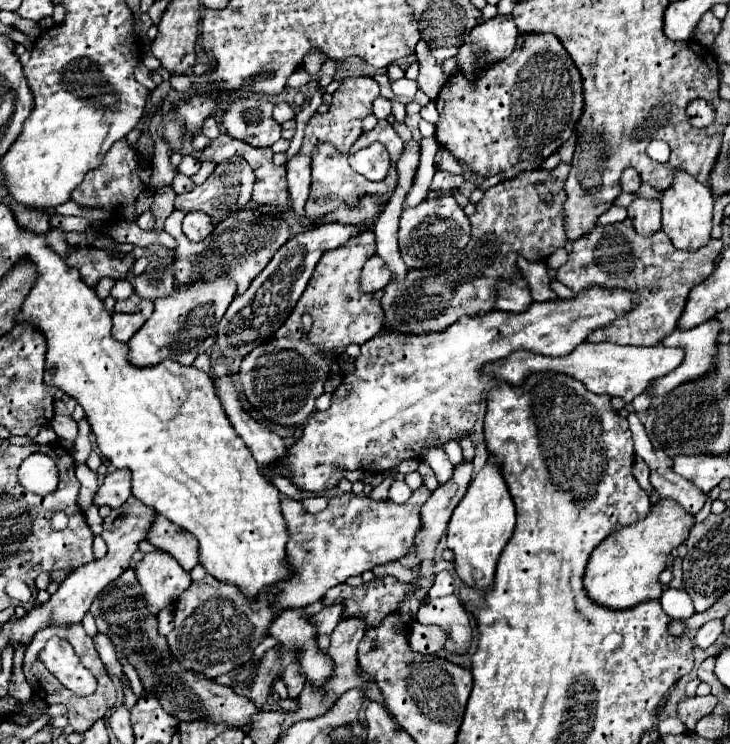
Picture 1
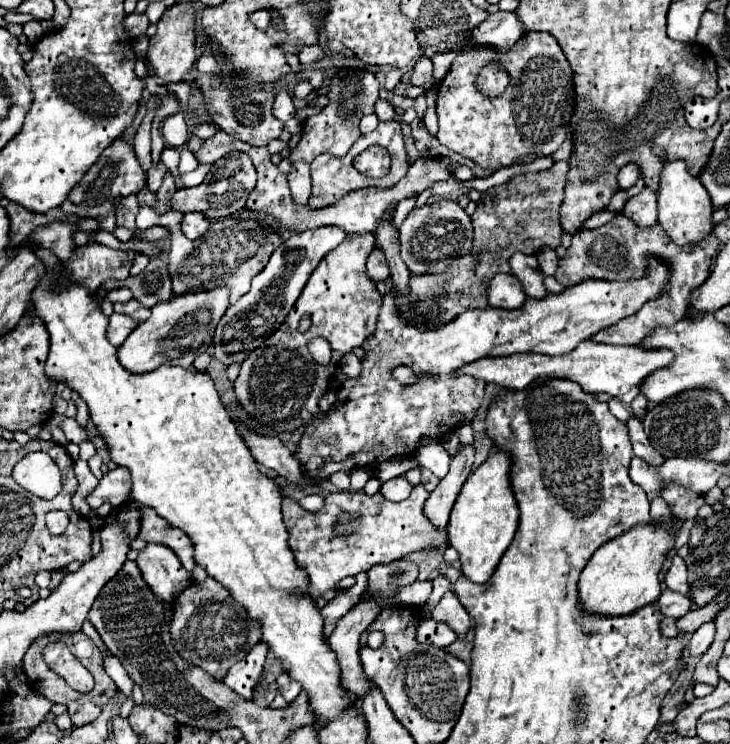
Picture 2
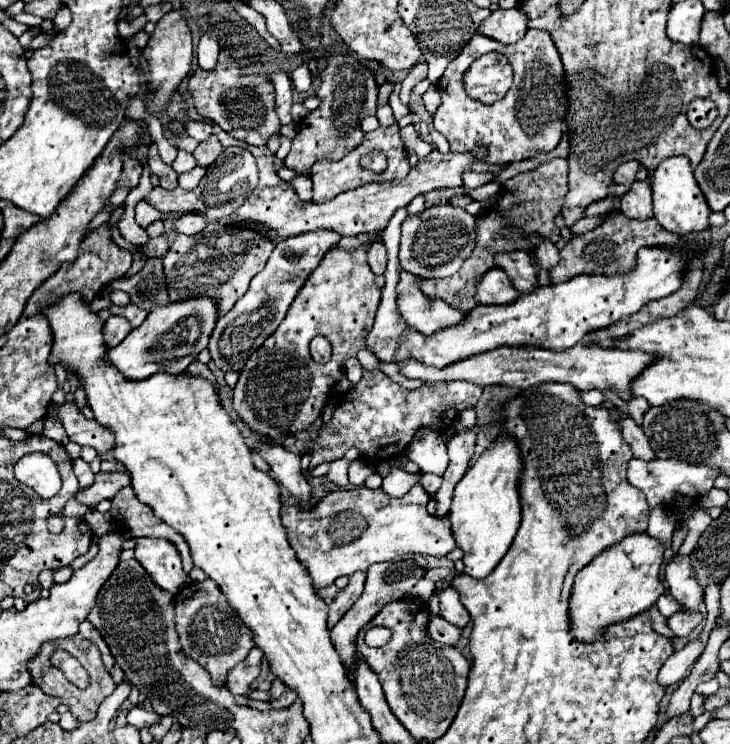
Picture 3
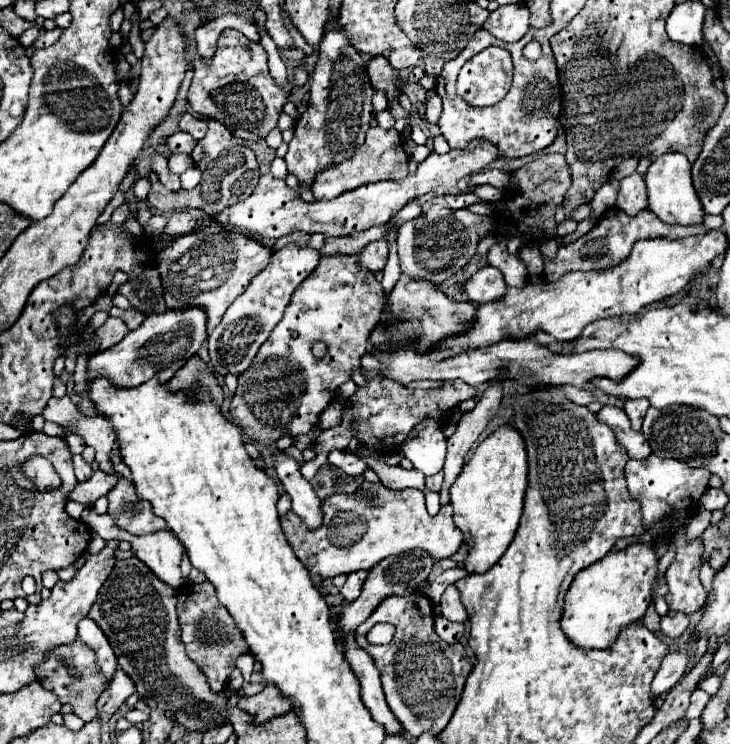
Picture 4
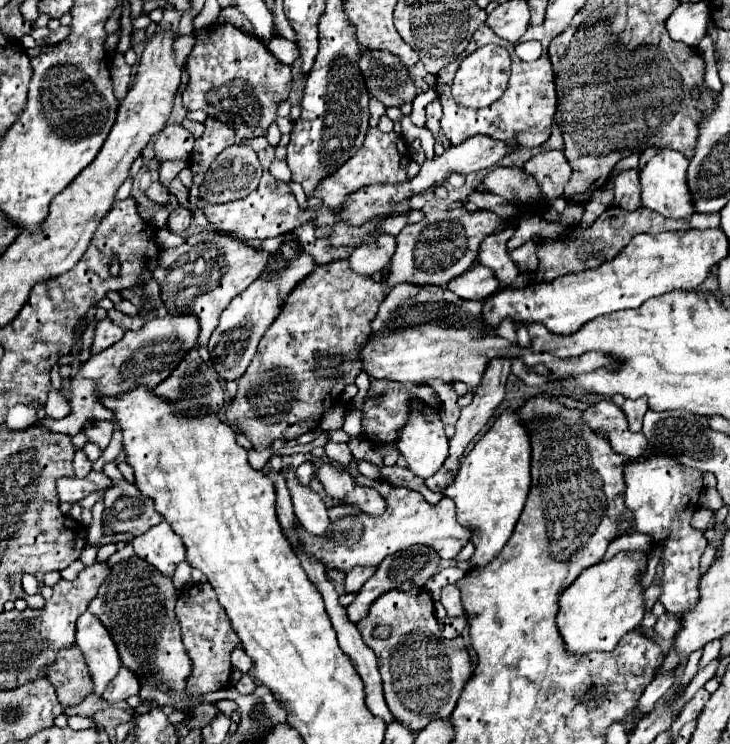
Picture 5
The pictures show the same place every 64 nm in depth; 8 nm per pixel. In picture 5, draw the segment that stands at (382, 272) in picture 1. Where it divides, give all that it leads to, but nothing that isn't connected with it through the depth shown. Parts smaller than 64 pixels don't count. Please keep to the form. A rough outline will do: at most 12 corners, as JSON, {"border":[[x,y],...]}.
{"border":[[378,236],[350,256],[358,274],[380,272],[396,250],[396,238]]}

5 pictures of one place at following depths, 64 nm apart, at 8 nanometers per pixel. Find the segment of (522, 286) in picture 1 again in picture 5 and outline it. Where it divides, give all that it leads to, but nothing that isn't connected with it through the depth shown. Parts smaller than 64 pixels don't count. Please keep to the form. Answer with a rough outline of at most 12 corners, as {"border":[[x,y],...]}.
{"border":[[474,266],[448,288],[466,300],[486,300],[502,288],[486,266]]}

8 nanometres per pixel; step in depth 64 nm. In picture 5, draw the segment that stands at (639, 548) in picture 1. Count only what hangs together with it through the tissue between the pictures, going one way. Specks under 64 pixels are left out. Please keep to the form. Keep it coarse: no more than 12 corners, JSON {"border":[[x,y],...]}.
{"border":[[618,552],[560,596],[570,654],[610,652],[644,618],[648,554]]}

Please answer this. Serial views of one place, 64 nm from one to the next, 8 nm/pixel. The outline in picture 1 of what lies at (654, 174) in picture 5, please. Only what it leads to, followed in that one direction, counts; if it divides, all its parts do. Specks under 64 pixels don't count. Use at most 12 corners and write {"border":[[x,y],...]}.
{"border":[[676,170],[662,194],[662,230],[696,252],[712,232],[714,196]]}

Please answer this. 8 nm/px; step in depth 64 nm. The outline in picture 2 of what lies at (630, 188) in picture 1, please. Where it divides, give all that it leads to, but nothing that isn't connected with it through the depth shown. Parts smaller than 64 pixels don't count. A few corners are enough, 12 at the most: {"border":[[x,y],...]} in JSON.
{"border":[[628,164],[618,174],[618,184],[628,190],[640,178],[638,166]]}

